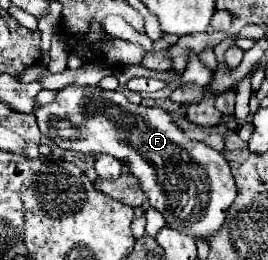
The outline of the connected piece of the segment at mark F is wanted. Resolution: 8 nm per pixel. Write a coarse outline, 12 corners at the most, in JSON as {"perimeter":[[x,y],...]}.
{"perimeter":[[120,90],[34,110],[64,150],[130,166],[166,224],[210,238],[236,198],[222,152]]}

